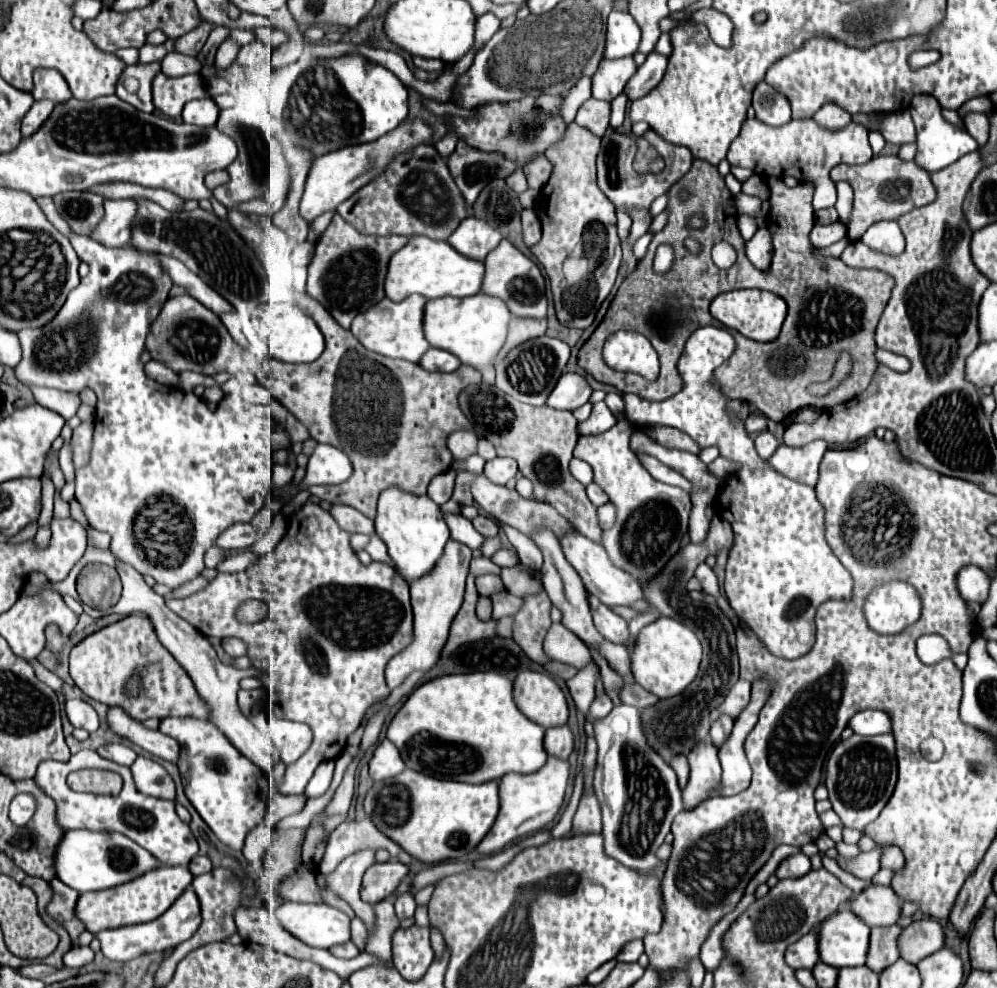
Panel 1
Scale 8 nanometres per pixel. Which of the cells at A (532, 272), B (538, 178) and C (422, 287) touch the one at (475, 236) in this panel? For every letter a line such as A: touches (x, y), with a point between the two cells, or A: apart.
A: touches (492, 249)
B: apart
C: touches (462, 254)

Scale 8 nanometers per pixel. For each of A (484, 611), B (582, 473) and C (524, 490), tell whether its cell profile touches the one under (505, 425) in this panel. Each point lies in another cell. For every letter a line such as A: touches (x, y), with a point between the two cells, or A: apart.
A: apart
B: touches (572, 474)
C: touches (532, 486)

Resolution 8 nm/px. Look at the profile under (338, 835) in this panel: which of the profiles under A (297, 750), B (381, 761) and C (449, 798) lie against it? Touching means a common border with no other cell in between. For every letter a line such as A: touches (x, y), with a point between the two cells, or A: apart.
A: apart
B: apart
C: touches (382, 832)

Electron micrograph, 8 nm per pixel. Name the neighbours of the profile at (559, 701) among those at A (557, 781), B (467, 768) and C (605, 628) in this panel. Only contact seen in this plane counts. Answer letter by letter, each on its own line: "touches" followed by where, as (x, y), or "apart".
A: apart
B: touches (522, 711)
C: apart

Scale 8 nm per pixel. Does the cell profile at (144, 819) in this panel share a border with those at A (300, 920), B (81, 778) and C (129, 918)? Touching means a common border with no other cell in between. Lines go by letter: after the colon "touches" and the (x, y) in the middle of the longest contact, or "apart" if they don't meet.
A: apart
B: touches (95, 791)
C: touches (174, 865)

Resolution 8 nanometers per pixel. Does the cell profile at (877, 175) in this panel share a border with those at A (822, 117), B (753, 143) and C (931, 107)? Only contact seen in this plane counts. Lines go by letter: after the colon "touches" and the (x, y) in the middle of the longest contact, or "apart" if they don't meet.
A: apart
B: touches (848, 164)
C: touches (922, 166)

